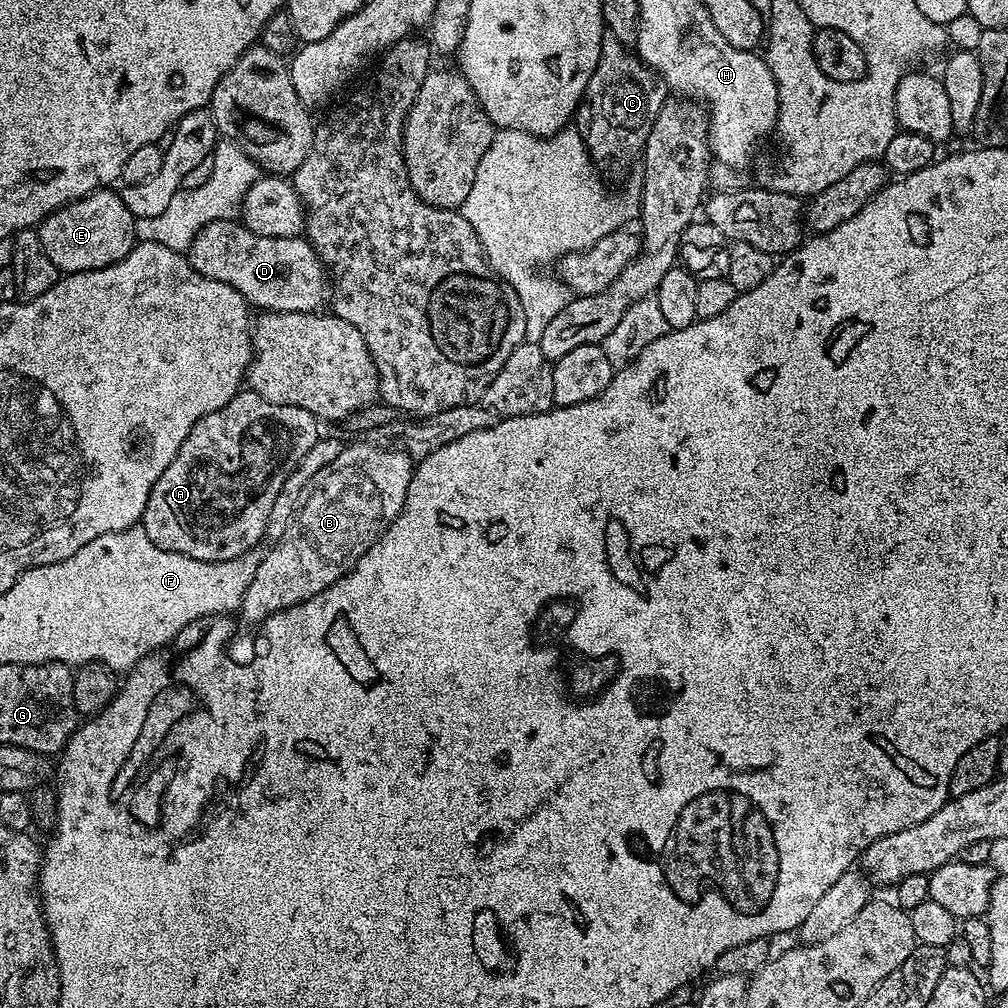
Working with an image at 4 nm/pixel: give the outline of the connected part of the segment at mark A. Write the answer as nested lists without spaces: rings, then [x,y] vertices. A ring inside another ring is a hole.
[[[251,390],[237,392],[234,398],[230,398],[230,402],[226,402],[226,406],[222,406],[222,410],[214,410],[214,414],[206,414],[206,418],[198,421],[194,430],[190,430],[186,442],[182,442],[174,462],[170,462],[170,466],[166,466],[166,470],[162,470],[162,478],[158,478],[158,482],[154,482],[154,490],[150,490],[150,498],[146,502],[142,521],[143,530],[150,538],[150,542],[154,542],[154,546],[162,546],[162,550],[170,550],[174,554],[186,554],[190,558],[202,562],[226,562],[230,558],[238,558],[242,554],[253,551],[257,547],[256,543],[260,539],[262,541],[265,539],[270,510],[278,498],[278,490],[282,490],[282,486],[286,486],[286,478],[290,478],[290,474],[298,466],[298,462],[302,462],[302,458],[306,458],[310,446],[314,446],[314,442],[321,439],[322,431],[320,432],[319,427],[321,428],[321,425],[316,416],[310,414],[310,410],[302,410],[298,406],[278,406],[274,402],[266,402],[266,398],[262,398]]]

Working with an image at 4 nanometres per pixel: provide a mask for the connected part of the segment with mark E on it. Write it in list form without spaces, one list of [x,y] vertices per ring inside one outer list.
[[[111,187],[100,188],[97,192],[86,194],[82,199],[62,205],[57,212],[52,212],[38,226],[42,238],[42,250],[50,257],[50,262],[60,269],[61,273],[85,272],[95,268],[105,268],[130,254],[130,250],[138,243],[136,238],[136,217],[126,210],[126,202],[122,202],[119,191]]]

